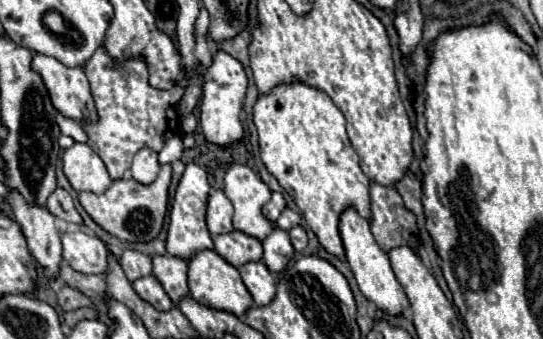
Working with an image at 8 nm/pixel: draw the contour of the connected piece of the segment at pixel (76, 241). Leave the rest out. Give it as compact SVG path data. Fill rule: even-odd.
M83 230L65 232L63 240L63 258L71 264L73 270L83 274L103 274L107 270L107 248L97 236L85 234Z

